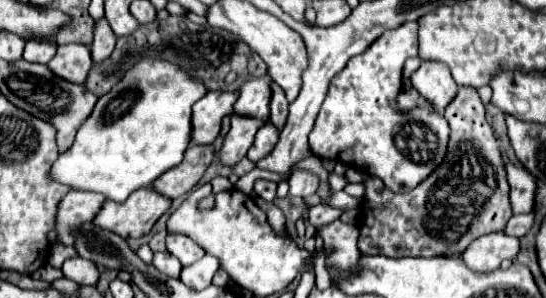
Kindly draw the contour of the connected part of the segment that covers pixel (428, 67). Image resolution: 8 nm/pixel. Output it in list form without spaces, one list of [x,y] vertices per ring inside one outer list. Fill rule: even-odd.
[[[423,62],[421,68],[413,72],[411,84],[417,88],[421,98],[425,98],[439,112],[443,112],[443,108],[453,100],[453,96],[457,96],[459,90],[449,68],[445,68],[441,62]]]

